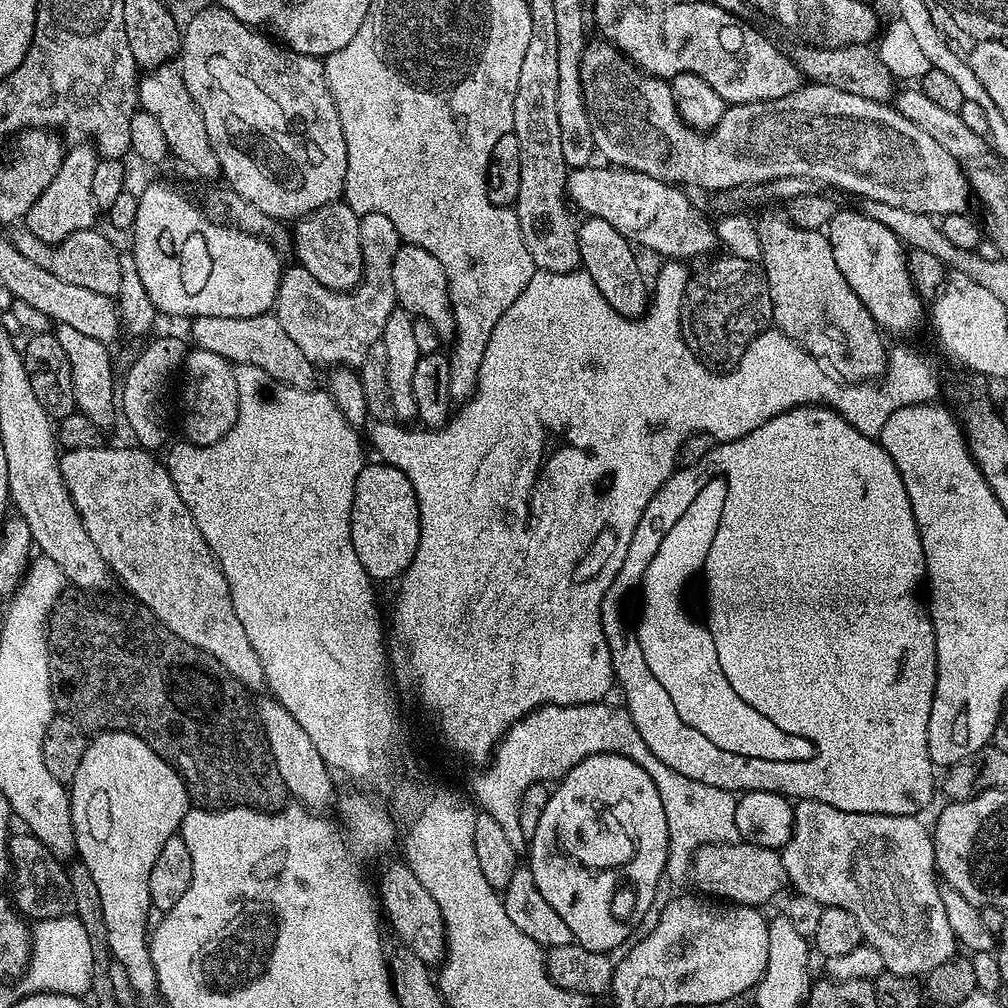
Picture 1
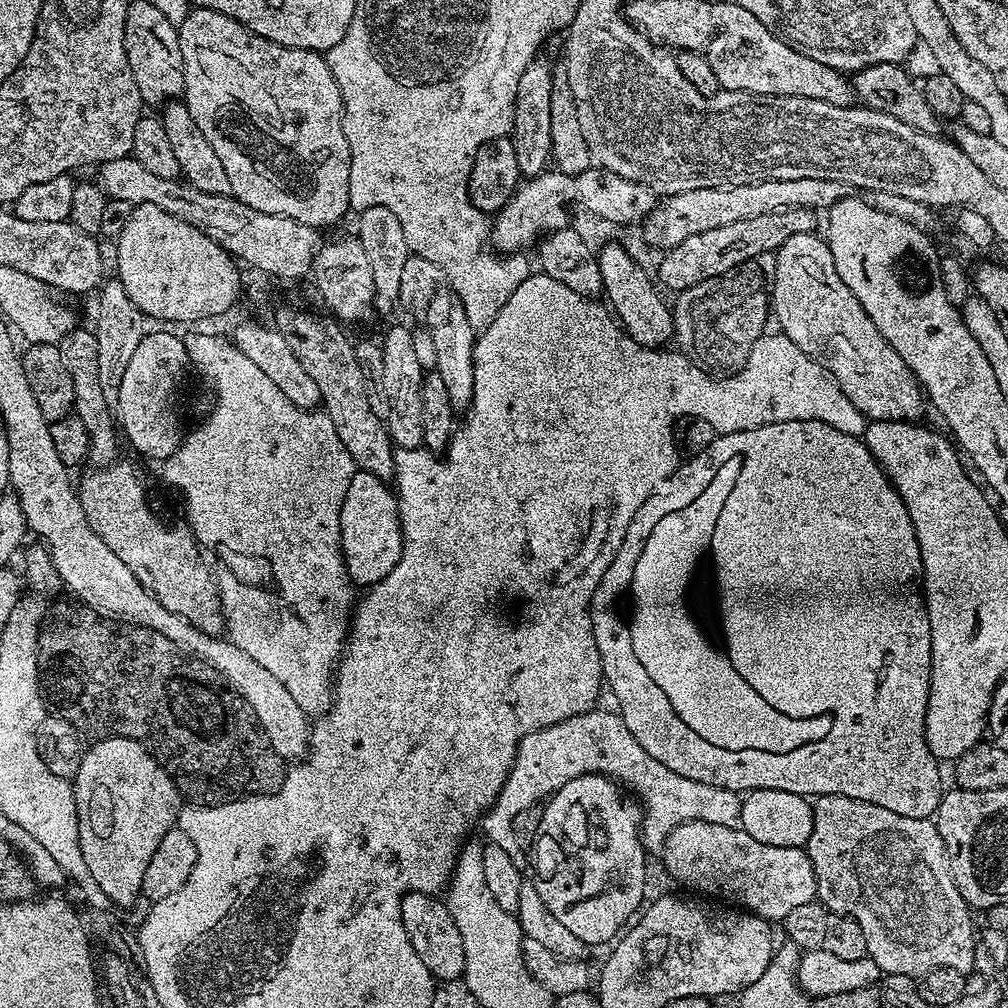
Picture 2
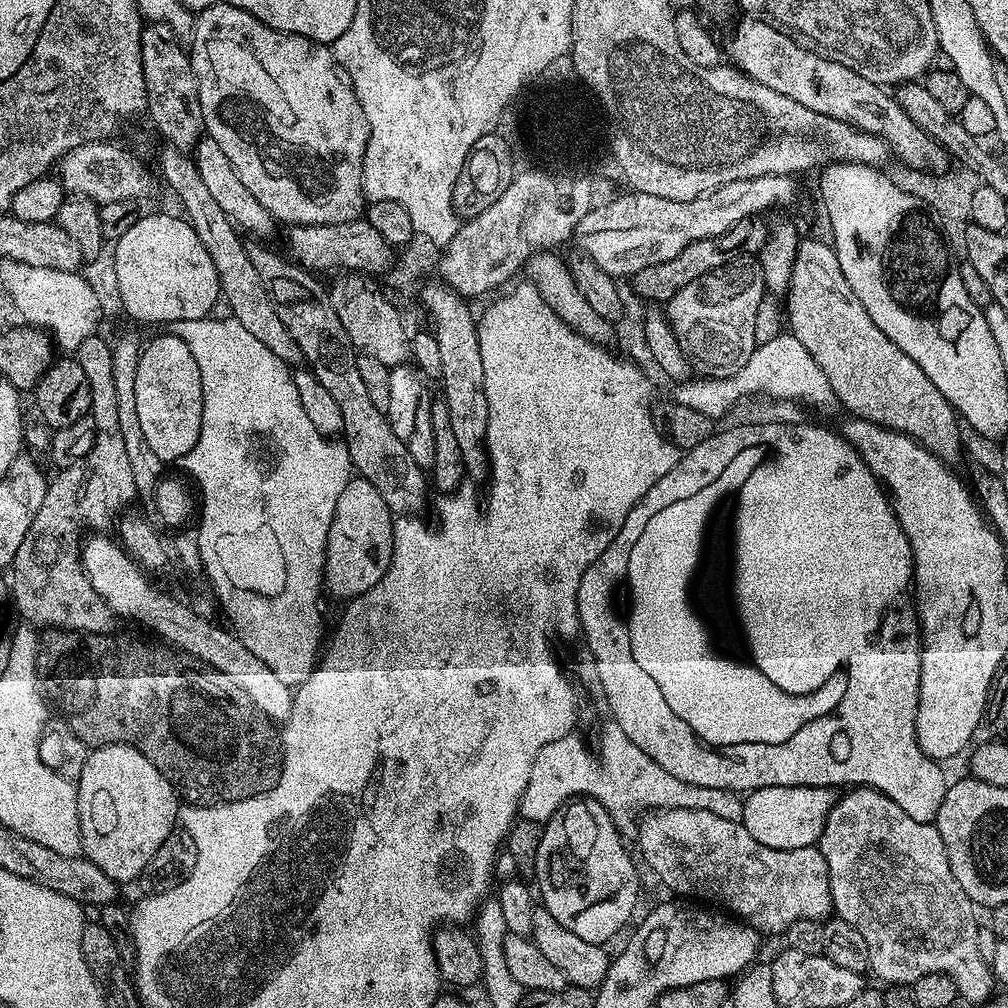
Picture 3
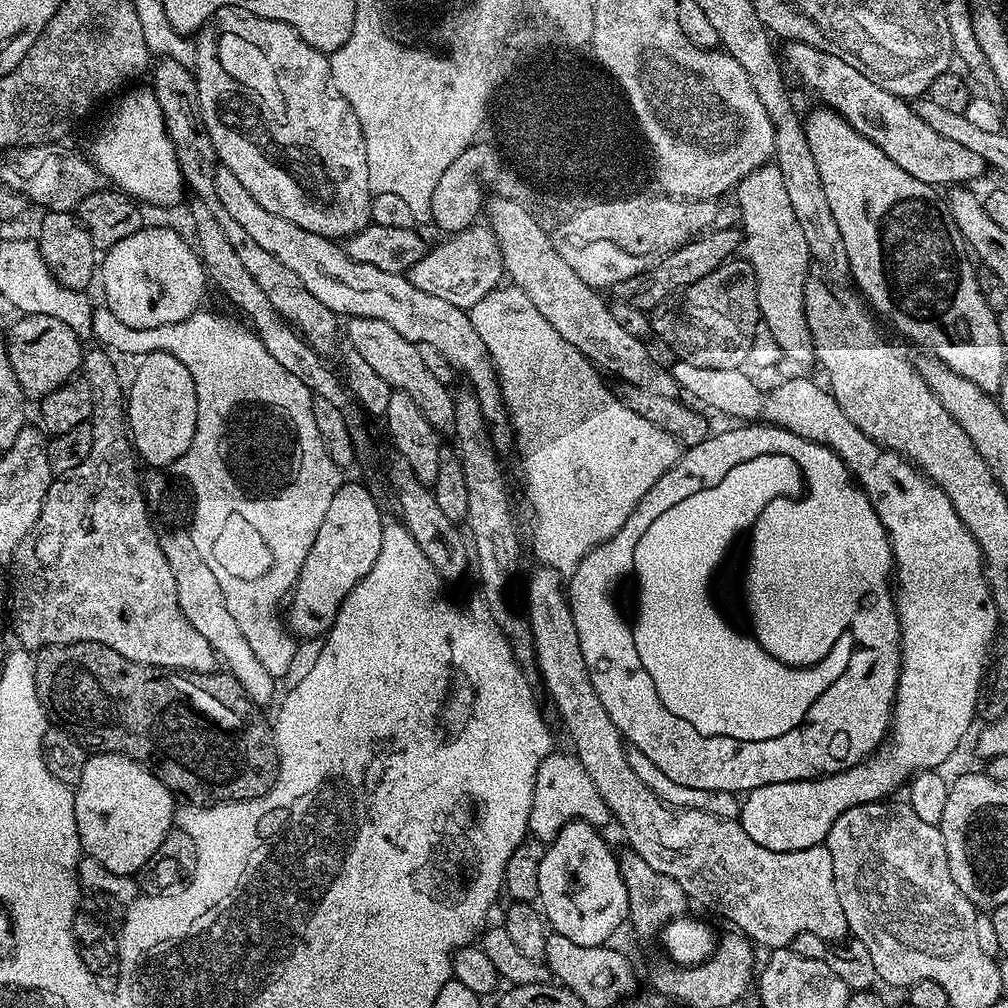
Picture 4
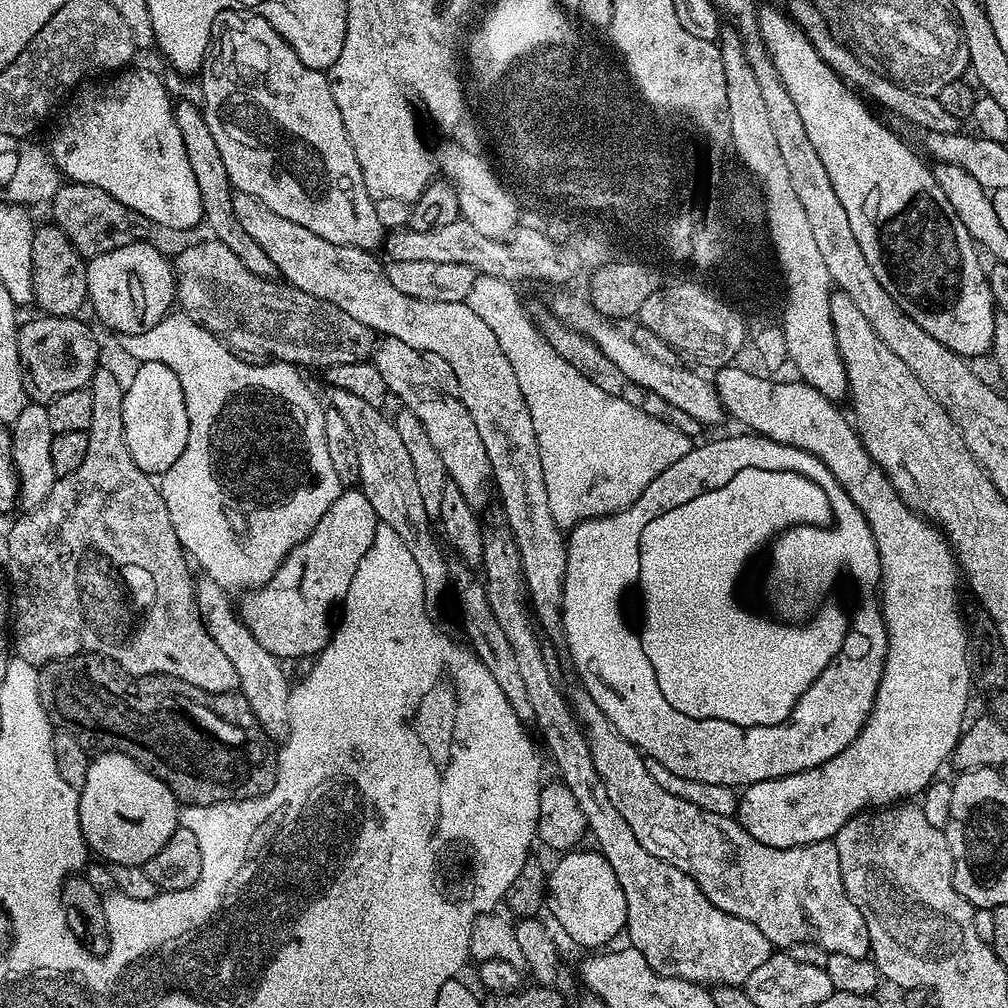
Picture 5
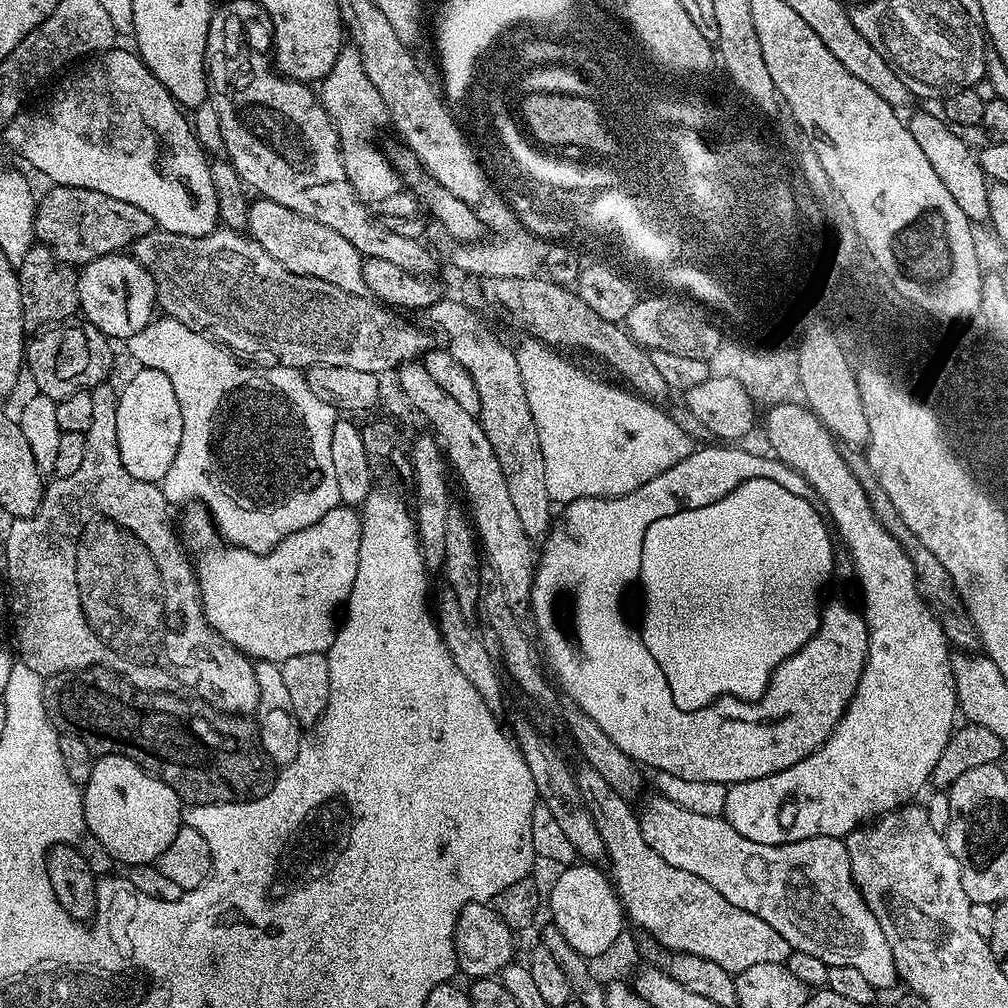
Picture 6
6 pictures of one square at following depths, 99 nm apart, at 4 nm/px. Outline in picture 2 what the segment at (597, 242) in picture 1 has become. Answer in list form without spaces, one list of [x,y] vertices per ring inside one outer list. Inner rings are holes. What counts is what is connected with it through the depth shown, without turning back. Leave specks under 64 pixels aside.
[[[608,244],[604,249],[599,249],[598,266],[602,270],[603,295],[608,296],[607,303],[628,336],[643,348],[667,345],[667,340],[671,341],[674,336],[672,309],[669,301],[660,297],[661,289],[657,281],[653,277],[652,281],[647,270],[620,244]]]

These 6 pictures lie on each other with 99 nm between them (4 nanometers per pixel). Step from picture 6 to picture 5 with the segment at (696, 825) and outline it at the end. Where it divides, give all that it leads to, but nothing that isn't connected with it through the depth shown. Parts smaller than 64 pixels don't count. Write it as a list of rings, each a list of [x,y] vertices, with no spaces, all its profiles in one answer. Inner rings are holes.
[[[576,686],[570,692],[570,703],[576,721],[584,729],[594,770],[598,770],[606,786],[610,803],[634,830],[634,838],[654,858],[662,858],[662,862],[670,862],[670,866],[690,874],[718,910],[754,922],[773,946],[787,950],[792,944],[813,943],[823,952],[850,954],[850,958],[865,958],[871,953],[866,918],[862,918],[858,906],[846,894],[838,850],[832,840],[793,848],[775,848],[758,842],[740,825],[739,819],[710,814],[686,802],[686,798],[662,790],[650,774],[648,760],[618,734],[585,688]]]

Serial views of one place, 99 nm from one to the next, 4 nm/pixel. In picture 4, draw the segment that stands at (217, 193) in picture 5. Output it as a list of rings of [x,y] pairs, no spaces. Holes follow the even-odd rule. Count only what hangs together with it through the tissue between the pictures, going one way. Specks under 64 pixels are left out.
[[[160,60],[157,68],[151,69],[152,81],[150,87],[153,94],[158,98],[158,106],[162,106],[162,118],[166,122],[166,130],[170,142],[174,142],[174,154],[178,158],[180,172],[184,175],[185,185],[189,189],[196,191],[196,198],[199,203],[205,204],[210,210],[212,217],[222,226],[222,234],[226,234],[230,246],[238,253],[238,259],[242,266],[254,277],[254,282],[266,290],[266,298],[270,298],[270,306],[287,322],[291,322],[295,329],[303,336],[306,343],[312,347],[318,355],[328,358],[336,348],[336,343],[342,340],[342,324],[337,313],[332,312],[310,290],[306,290],[306,285],[290,270],[283,262],[278,262],[274,254],[262,250],[250,234],[246,234],[245,228],[234,222],[226,210],[222,210],[222,202],[218,202],[218,194],[214,194],[214,174],[218,167],[214,142],[204,125],[202,118],[202,106],[198,102],[198,86],[196,77],[191,69],[178,66],[178,62]]]

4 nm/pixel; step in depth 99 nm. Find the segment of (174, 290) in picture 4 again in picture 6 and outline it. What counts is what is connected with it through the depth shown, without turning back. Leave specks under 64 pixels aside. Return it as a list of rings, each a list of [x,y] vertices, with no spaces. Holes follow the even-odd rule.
[[[130,254],[94,258],[79,269],[78,275],[80,312],[83,319],[93,324],[103,336],[127,342],[154,319],[158,308],[154,278],[150,278],[148,271]]]

